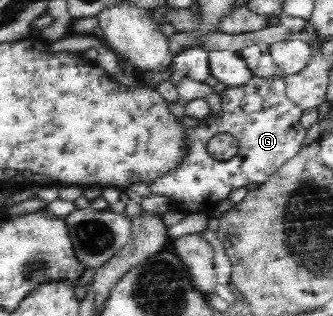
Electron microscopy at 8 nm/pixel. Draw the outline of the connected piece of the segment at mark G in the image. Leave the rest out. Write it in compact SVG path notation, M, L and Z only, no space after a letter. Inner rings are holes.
M281 72L275 78L259 78L253 76L249 82L242 83L239 88L221 89L221 104L223 104L223 118L219 122L211 122L209 126L197 126L189 128L185 134L182 152L184 155L180 161L170 170L150 180L150 188L157 196L167 196L171 206L185 213L206 212L210 214L221 200L229 197L229 193L235 188L247 186L247 184L263 184L275 174L285 162L296 155L305 140L305 128L301 127L303 110L297 108L293 101L286 95L285 75ZM217 134L231 134L238 140L236 154L227 161L219 161L206 153L207 144Z

